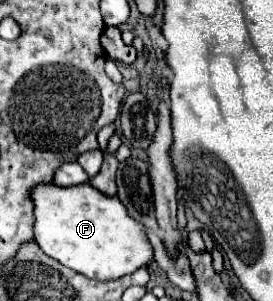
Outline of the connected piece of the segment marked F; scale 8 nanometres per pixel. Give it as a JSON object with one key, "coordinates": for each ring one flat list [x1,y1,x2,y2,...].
{"coordinates":[[63,162,53,176,57,186,37,184,37,188,31,188,31,200,35,204,33,232,39,248,63,266,101,282,117,280,147,266,153,260,147,228,135,222,117,198,97,192,91,184,83,184,87,180,89,176,77,162]]}

